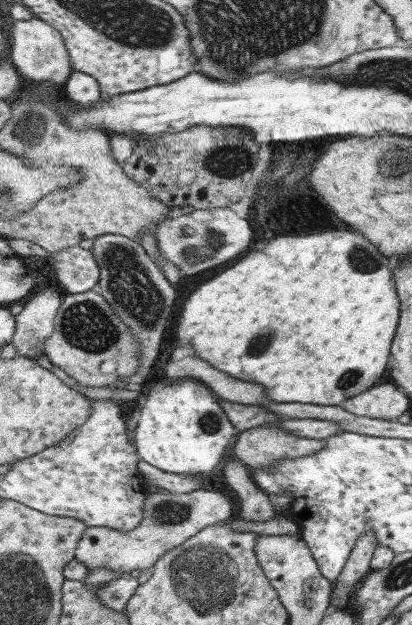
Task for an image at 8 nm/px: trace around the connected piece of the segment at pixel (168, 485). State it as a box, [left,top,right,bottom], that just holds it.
[140,460,203,493]

